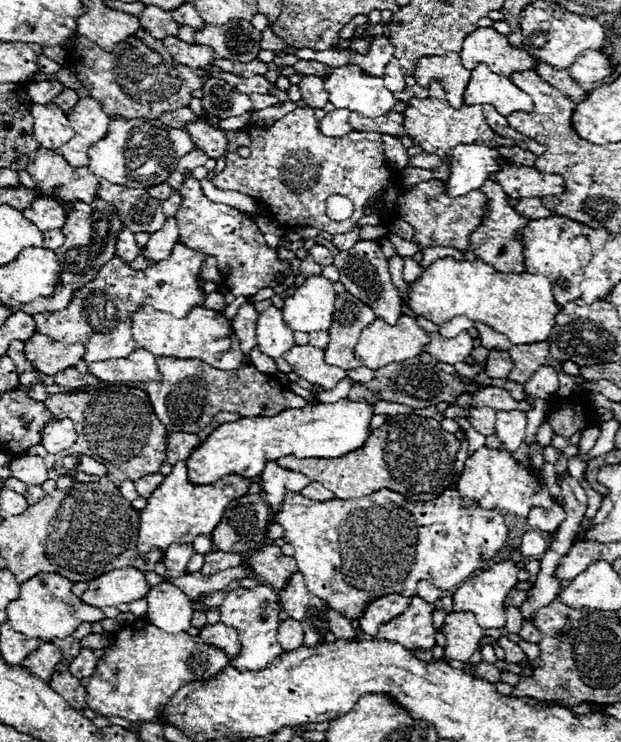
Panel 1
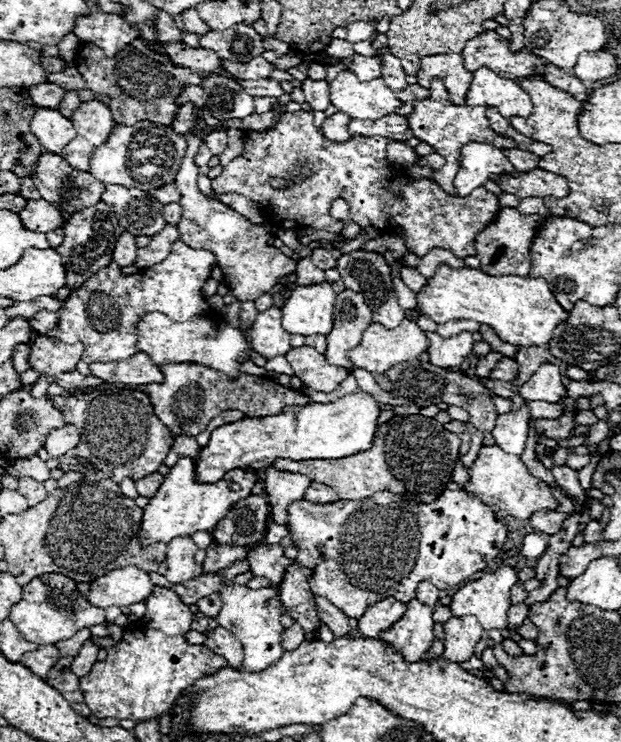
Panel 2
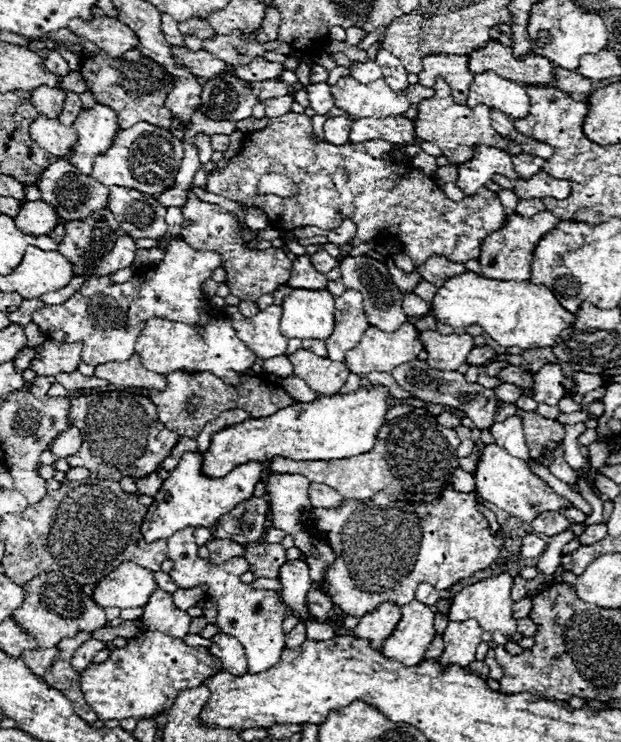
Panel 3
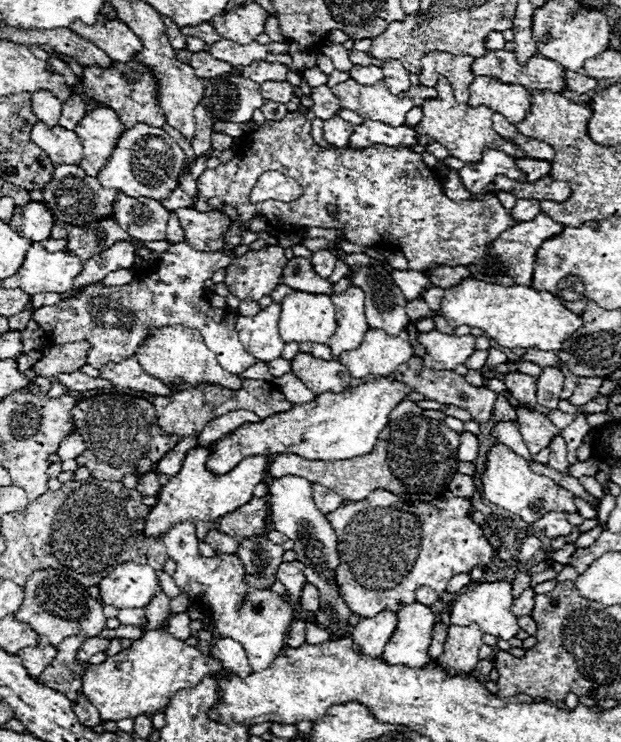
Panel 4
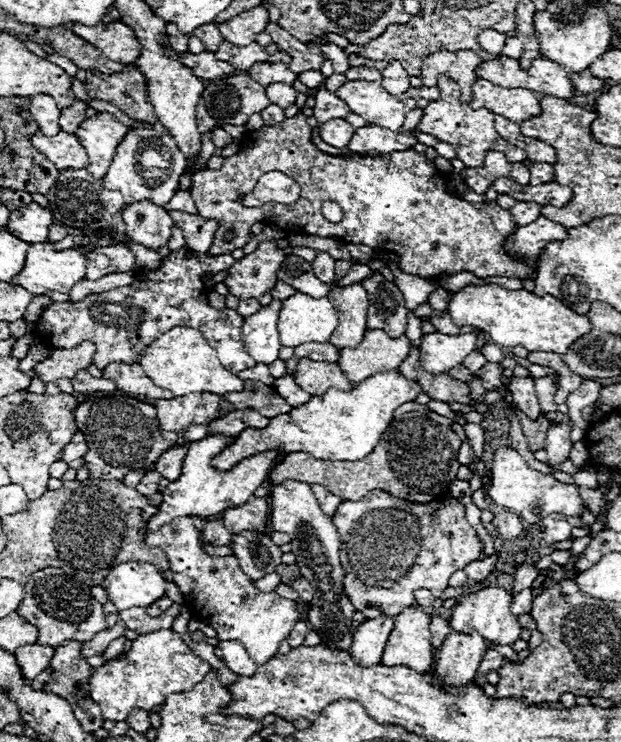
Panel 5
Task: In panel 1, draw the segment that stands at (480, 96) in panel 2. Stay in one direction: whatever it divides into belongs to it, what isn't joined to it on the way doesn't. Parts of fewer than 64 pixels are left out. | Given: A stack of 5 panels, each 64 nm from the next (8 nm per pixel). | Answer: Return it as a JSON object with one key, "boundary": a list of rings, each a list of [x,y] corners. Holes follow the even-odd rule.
{"boundary":[[[486,64],[472,70],[472,78],[464,92],[464,104],[492,104],[502,116],[512,112],[532,112],[532,98],[512,84],[510,78],[494,74]]]}

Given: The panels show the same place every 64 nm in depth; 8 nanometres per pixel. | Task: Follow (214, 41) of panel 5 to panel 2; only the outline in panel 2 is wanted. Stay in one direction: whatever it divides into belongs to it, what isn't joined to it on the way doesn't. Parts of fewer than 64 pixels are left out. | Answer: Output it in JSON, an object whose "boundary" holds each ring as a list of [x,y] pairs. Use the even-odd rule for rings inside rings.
{"boundary":[[[190,10],[190,12],[184,12],[182,16],[176,16],[176,26],[180,28],[180,32],[192,32],[192,34],[206,34],[210,32],[210,26],[198,16],[196,10]]]}

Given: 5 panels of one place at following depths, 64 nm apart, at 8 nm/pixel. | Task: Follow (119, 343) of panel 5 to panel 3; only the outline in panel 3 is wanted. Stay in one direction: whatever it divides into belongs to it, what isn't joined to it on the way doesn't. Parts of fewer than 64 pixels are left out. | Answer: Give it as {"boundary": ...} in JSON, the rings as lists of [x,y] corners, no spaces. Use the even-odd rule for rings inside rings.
{"boundary":[[[170,240],[162,262],[152,268],[140,270],[130,282],[112,284],[110,276],[90,278],[82,288],[60,306],[40,306],[32,322],[56,342],[84,342],[82,360],[90,366],[100,366],[106,362],[122,362],[134,354],[136,340],[140,338],[142,324],[150,318],[166,318],[172,322],[192,324],[204,330],[206,342],[218,346],[218,360],[224,368],[244,374],[254,366],[256,356],[246,348],[246,344],[236,336],[232,322],[220,322],[222,312],[214,310],[204,292],[202,282],[212,276],[212,272],[222,266],[218,252],[200,252],[188,246],[184,240]]]}

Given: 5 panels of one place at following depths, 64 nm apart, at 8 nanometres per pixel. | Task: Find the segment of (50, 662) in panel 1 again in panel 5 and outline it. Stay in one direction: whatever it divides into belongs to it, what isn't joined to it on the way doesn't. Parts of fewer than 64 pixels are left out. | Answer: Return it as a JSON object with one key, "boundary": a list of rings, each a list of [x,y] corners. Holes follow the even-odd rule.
{"boundary":[[[30,644],[26,648],[18,648],[18,652],[14,652],[18,668],[22,672],[22,676],[26,680],[34,680],[34,676],[38,676],[38,672],[42,672],[48,662],[54,656],[54,648],[44,648],[40,644]]]}

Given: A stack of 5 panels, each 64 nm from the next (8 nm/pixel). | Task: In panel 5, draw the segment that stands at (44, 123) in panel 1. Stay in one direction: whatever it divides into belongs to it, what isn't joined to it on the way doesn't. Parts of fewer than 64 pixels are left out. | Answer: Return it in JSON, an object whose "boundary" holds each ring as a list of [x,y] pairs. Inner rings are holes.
{"boundary":[[[36,132],[32,136],[32,144],[38,152],[46,154],[46,158],[58,168],[58,170],[80,170],[80,168],[88,168],[88,156],[80,144],[80,140],[76,136],[70,136],[68,132],[58,132],[56,136],[48,138],[42,136],[40,132]]]}

